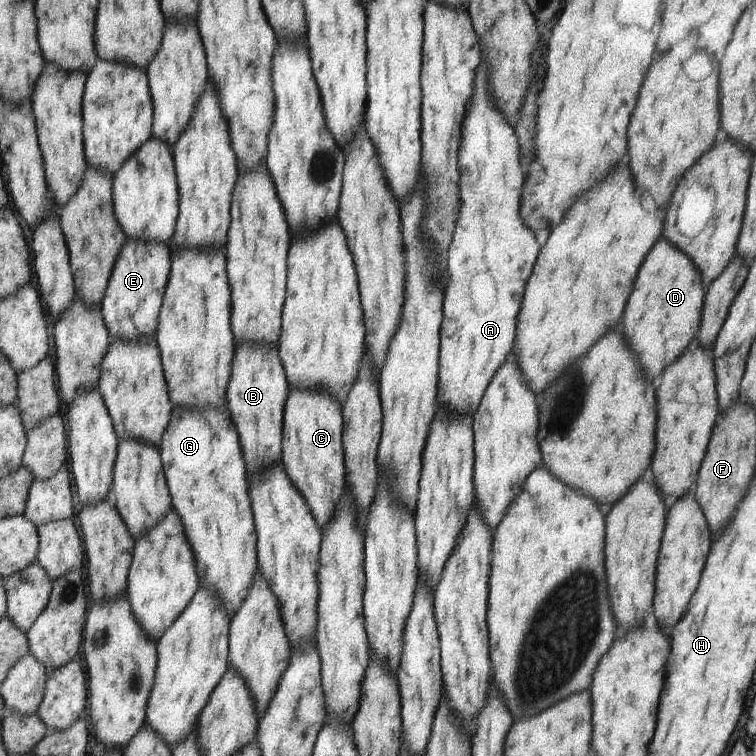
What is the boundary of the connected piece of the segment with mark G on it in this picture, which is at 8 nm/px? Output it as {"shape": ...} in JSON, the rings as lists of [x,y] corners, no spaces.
{"shape":[[[211,406],[201,411],[183,407],[175,408],[171,424],[163,437],[160,453],[172,494],[172,506],[185,520],[185,534],[196,554],[200,584],[212,587],[212,590],[220,596],[224,606],[228,607],[228,612],[234,617],[249,596],[260,566],[247,463],[240,443],[240,434],[232,421],[228,406]]]}

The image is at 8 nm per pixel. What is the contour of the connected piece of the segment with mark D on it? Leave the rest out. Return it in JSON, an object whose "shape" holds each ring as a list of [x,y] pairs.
{"shape":[[[659,240],[657,246],[649,250],[649,258],[645,258],[641,274],[637,274],[637,286],[633,286],[633,298],[629,298],[629,310],[625,310],[625,320],[621,322],[625,334],[629,334],[629,342],[633,342],[633,350],[637,350],[637,358],[641,358],[645,378],[657,378],[661,370],[677,360],[694,342],[704,292],[698,270],[676,246]]]}

